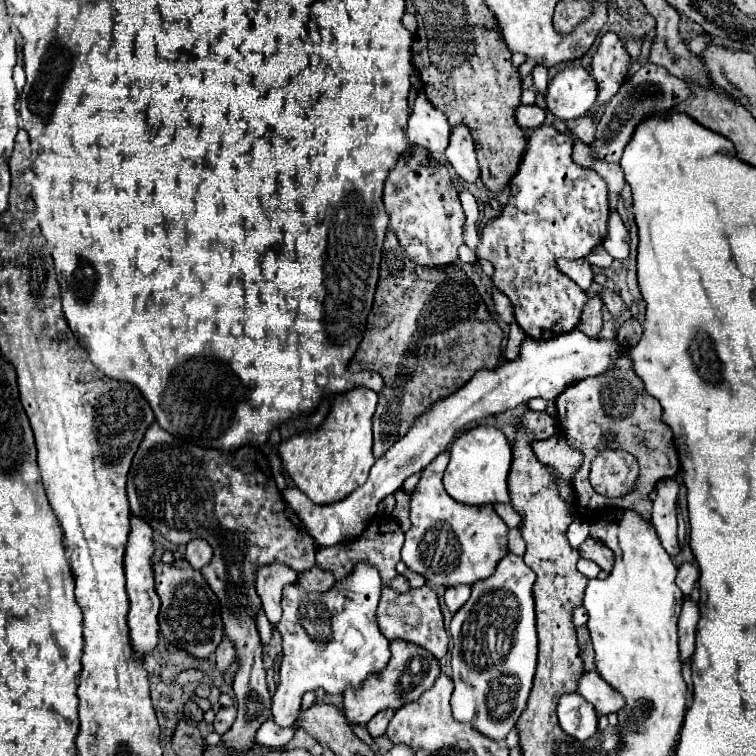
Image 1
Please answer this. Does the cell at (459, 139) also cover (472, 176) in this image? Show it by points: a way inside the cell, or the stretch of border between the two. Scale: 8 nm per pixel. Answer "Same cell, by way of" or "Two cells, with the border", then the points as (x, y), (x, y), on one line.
Same cell, by way of (456, 155)

